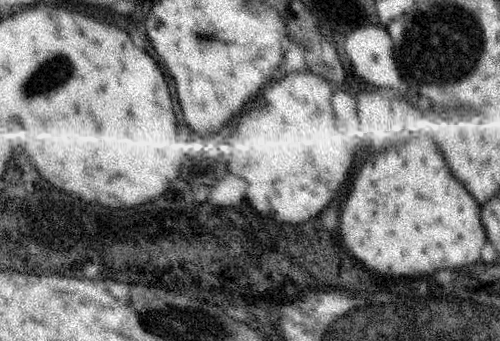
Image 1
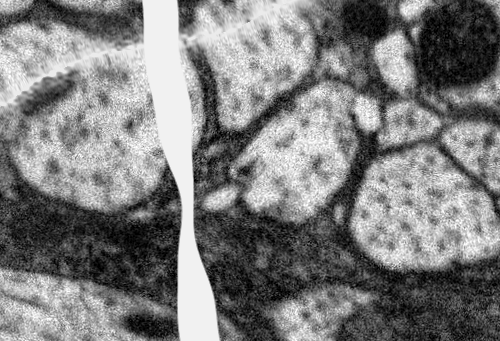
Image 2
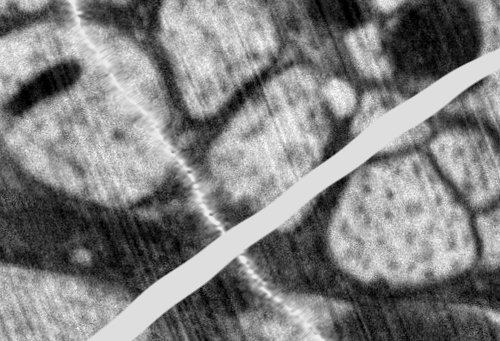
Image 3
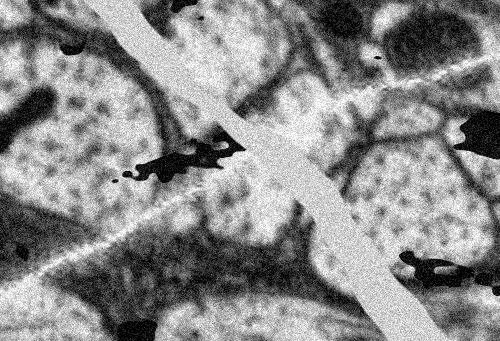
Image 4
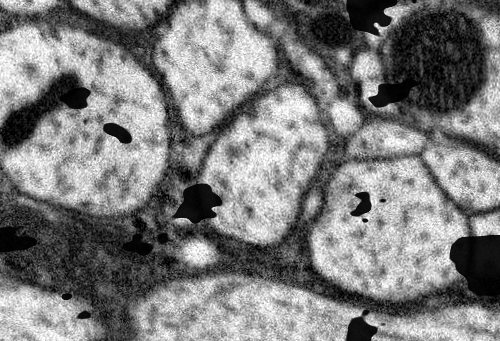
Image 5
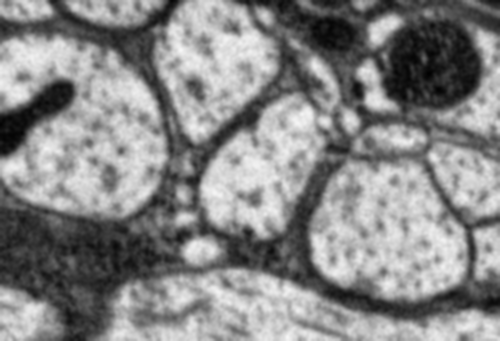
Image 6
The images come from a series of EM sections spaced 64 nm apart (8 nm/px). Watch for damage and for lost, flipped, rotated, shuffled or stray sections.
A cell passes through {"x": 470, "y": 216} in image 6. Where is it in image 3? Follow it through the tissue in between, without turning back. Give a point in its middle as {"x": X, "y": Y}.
{"x": 472, "y": 163}

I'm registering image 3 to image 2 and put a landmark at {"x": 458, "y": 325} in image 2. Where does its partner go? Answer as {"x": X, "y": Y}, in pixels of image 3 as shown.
{"x": 430, "y": 334}

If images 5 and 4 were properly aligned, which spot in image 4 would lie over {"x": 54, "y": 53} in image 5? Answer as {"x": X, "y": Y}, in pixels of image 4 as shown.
{"x": 28, "y": 73}

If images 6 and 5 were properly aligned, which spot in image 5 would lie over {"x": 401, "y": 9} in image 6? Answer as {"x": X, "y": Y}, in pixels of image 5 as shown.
{"x": 402, "y": 4}

